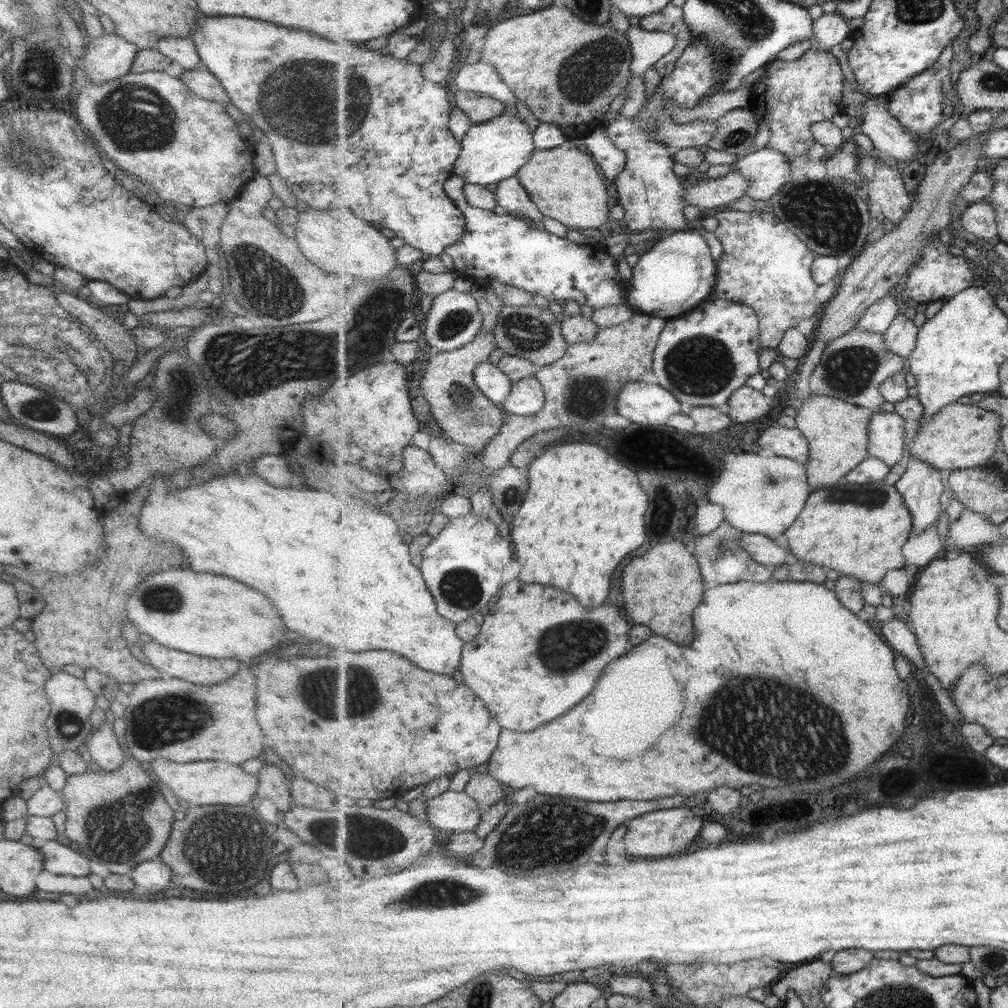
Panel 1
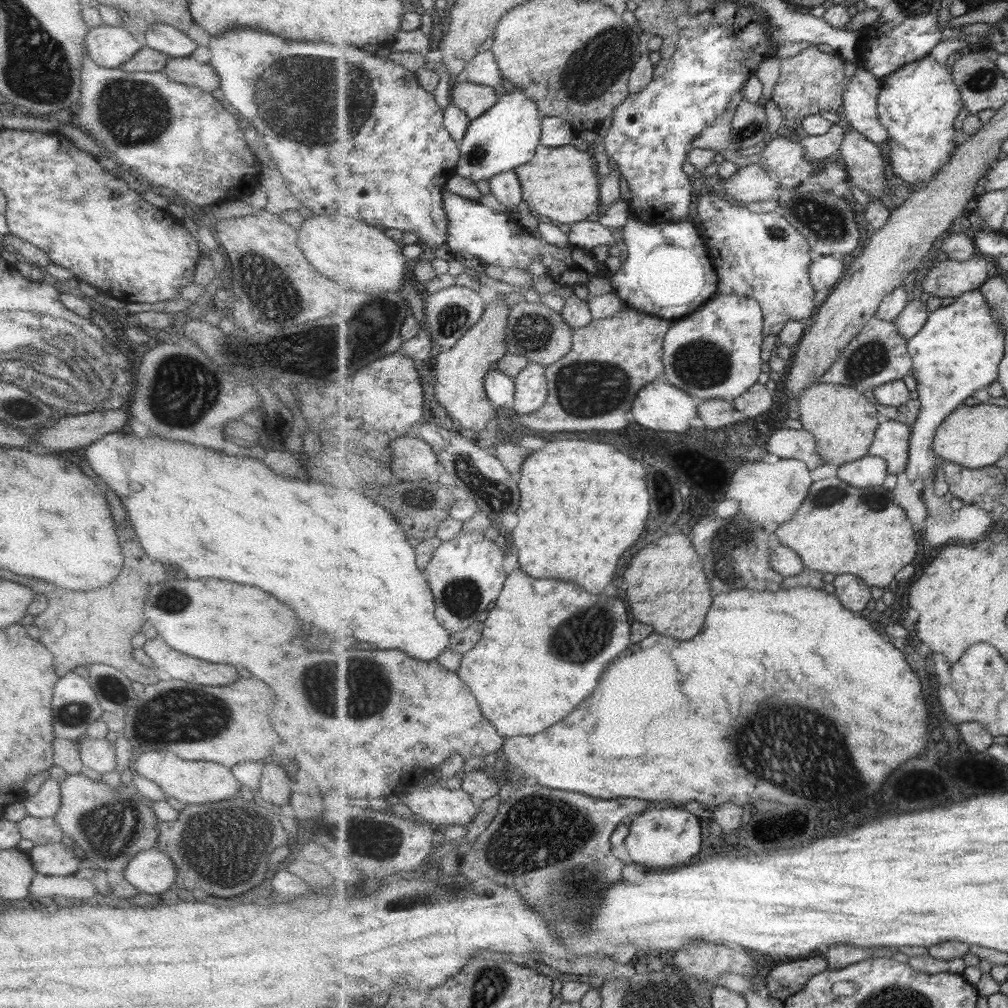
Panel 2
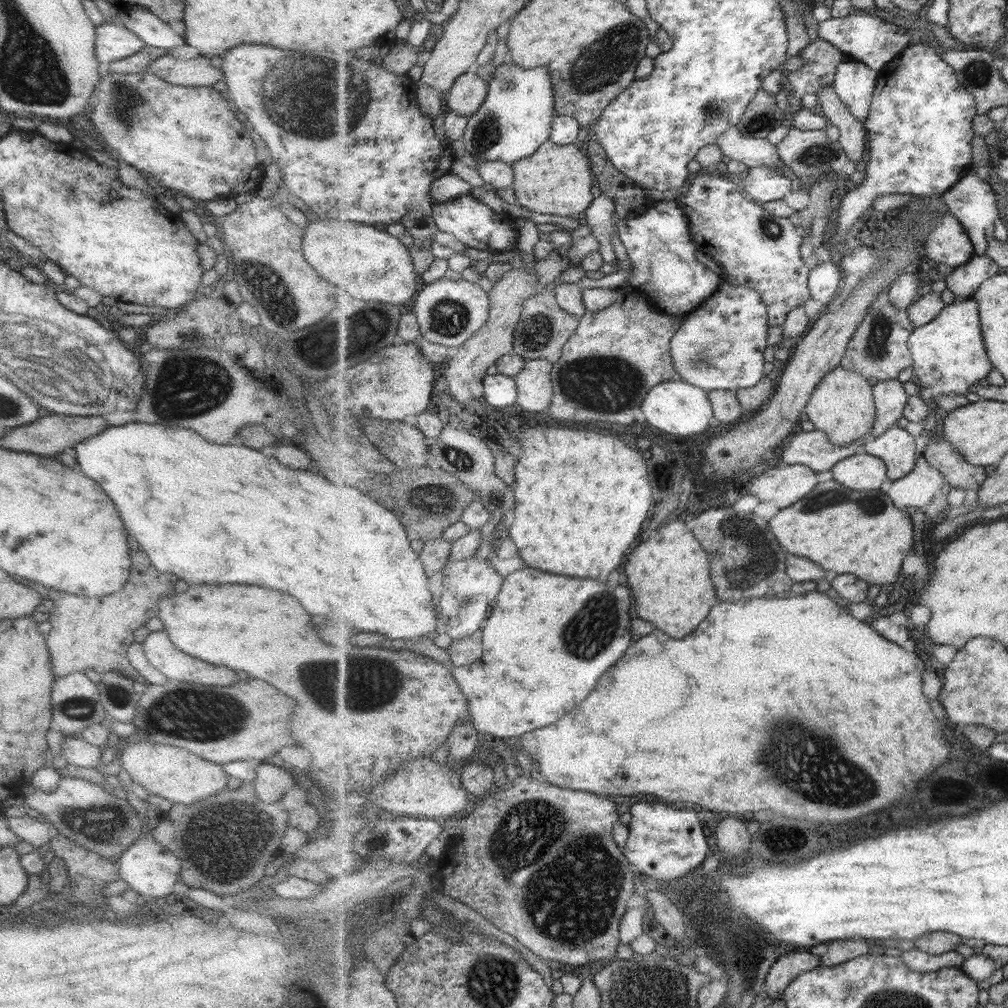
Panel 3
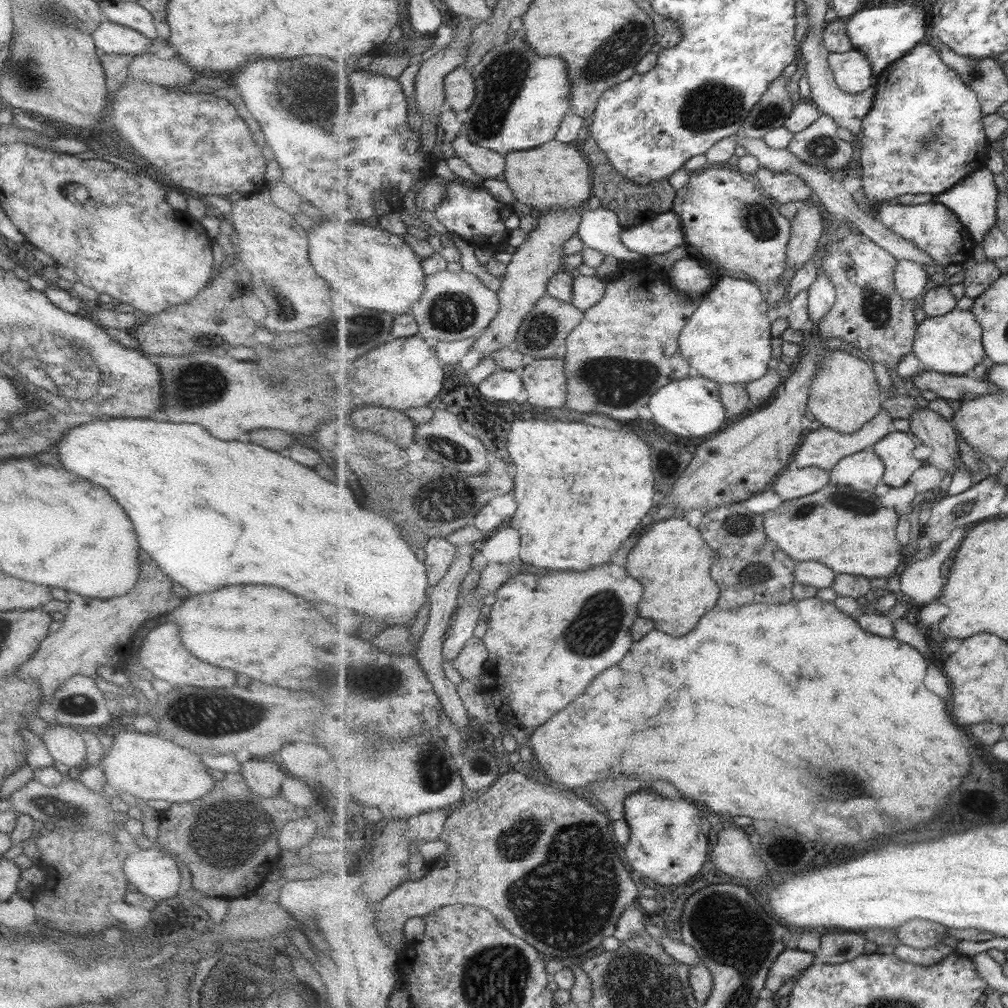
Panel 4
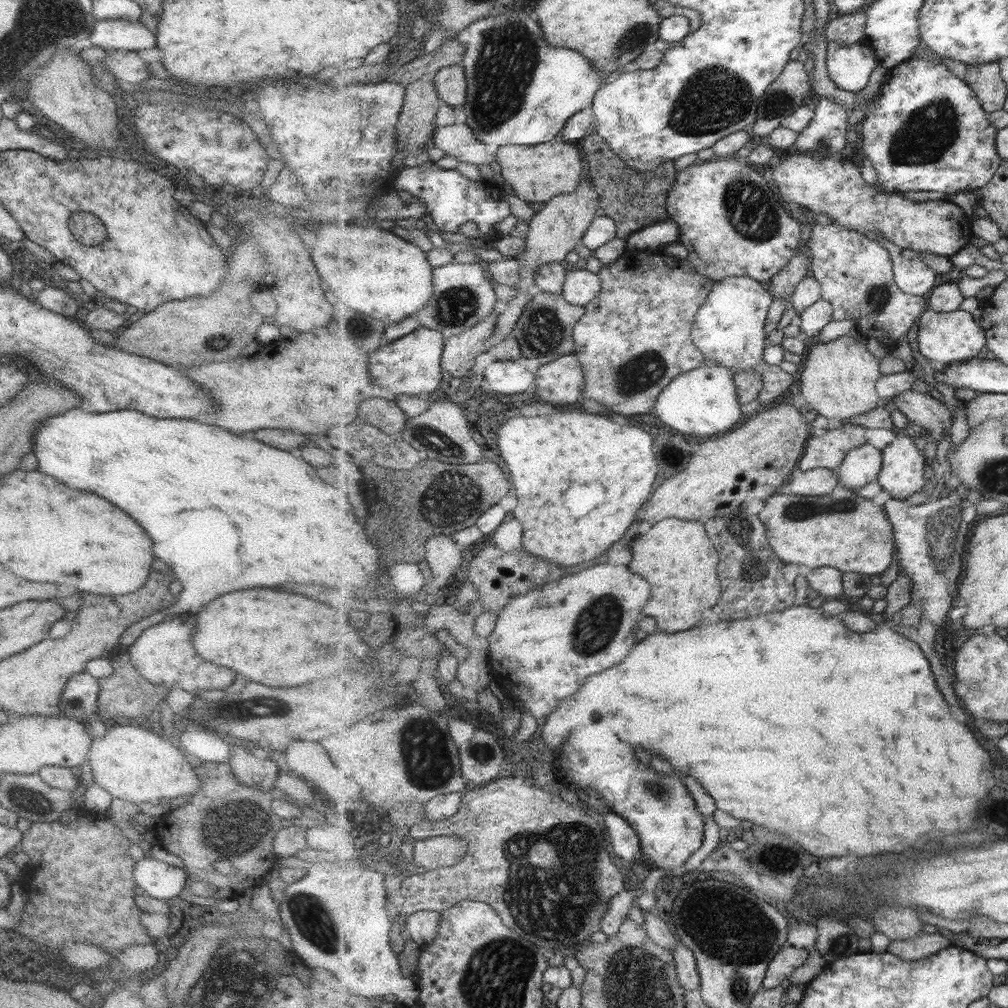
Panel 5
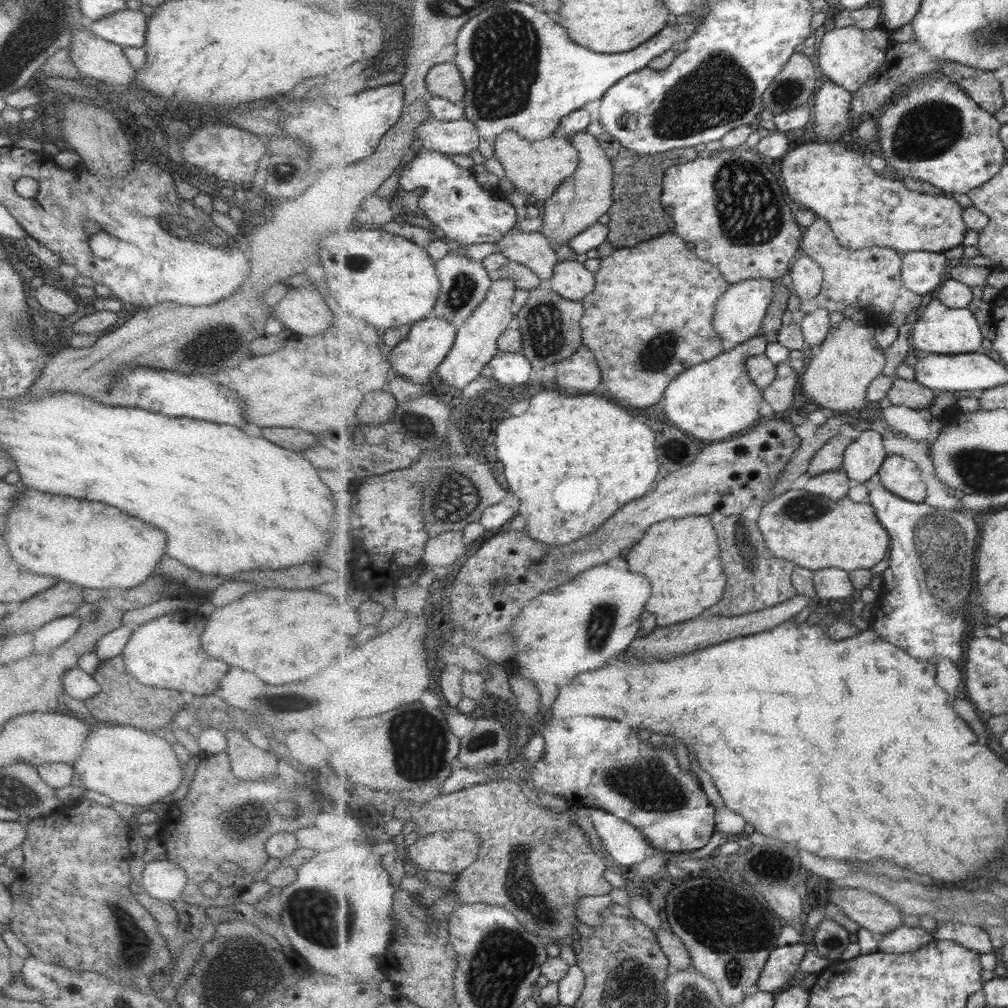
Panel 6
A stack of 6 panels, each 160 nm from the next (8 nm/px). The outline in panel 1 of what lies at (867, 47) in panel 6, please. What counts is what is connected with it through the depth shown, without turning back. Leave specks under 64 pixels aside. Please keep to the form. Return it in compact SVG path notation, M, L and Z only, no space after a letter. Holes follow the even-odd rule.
M866 94L864 105L862 106L862 117L857 124L857 129L867 135L874 144L878 152L886 157L896 160L911 160L916 152L919 152L919 144L915 140L915 135L909 133L906 128L897 120L887 107L886 99L877 95Z

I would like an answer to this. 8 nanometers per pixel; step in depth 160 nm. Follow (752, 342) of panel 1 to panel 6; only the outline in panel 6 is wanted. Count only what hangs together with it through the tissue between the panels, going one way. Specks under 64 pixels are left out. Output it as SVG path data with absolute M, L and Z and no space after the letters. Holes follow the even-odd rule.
M758 278L744 280L729 286L729 291L721 296L716 304L716 316L714 327L724 340L725 351L733 350L738 344L752 340L758 336L760 326L765 315L768 314L769 306L775 299L775 285L779 279Z

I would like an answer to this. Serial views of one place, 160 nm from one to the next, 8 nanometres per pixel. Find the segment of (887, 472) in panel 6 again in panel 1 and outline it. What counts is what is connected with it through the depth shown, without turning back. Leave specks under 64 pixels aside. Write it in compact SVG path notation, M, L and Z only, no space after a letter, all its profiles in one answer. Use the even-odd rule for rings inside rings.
M896 411L877 412L870 424L870 456L884 460L889 466L897 466L908 449L909 434L905 430L905 418Z

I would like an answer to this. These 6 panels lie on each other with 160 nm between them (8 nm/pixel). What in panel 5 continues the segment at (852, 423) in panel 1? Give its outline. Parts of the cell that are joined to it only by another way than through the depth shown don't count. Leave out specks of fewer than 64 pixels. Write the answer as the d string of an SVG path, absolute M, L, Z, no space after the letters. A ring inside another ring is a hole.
M855 331L827 343L818 342L808 350L803 371L797 374L802 396L831 423L847 422L855 415L868 413L879 406L880 396L876 389L881 378L879 362L865 347L864 338Z

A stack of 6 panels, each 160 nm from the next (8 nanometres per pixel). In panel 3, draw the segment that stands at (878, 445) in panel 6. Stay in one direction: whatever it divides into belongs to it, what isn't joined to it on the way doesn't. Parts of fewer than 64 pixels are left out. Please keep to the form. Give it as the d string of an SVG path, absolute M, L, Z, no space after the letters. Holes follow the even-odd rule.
M869 453L850 456L832 468L833 478L854 492L875 491L888 478L888 464Z

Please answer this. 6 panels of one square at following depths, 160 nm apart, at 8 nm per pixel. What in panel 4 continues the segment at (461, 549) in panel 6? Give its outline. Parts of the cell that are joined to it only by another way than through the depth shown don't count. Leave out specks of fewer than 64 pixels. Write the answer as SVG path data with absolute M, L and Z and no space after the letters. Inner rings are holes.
M443 539L431 540L424 546L426 569L431 588L437 586L458 557L457 547Z

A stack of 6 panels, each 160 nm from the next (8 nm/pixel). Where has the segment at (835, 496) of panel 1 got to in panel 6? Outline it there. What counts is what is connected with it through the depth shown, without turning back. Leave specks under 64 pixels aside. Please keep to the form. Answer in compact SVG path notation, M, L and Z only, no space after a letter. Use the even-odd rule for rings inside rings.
M791 489L762 506L758 527L769 550L781 559L812 571L840 568L854 571L873 568L891 546L889 531L870 503L857 504L849 497L835 502L807 489Z

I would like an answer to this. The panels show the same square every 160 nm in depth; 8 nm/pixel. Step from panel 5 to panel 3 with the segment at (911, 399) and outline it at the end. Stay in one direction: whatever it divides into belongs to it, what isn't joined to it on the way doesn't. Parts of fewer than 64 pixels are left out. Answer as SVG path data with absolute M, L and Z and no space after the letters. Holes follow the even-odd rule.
M933 434L932 439L926 444L923 456L931 466L945 475L948 488L961 487L978 491L989 476L985 467L970 463L944 434Z

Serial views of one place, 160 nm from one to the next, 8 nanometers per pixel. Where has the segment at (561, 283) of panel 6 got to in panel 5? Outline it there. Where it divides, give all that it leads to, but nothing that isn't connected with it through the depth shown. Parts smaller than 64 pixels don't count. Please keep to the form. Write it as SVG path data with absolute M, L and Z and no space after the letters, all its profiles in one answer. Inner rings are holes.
M585 269L569 271L563 286L562 296L569 304L586 307L595 300L603 290L602 280L598 274Z

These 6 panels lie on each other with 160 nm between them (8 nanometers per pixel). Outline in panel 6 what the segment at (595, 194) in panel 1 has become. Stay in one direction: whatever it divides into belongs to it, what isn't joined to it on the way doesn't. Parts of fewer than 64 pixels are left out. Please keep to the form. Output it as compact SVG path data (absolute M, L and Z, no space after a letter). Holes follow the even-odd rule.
M506 130L495 138L495 155L505 170L505 176L512 180L511 184L519 190L524 191L529 196L547 201L557 189L567 180L578 168L580 163L580 152L575 148L570 138L563 135L553 134L545 140L530 141L516 130Z

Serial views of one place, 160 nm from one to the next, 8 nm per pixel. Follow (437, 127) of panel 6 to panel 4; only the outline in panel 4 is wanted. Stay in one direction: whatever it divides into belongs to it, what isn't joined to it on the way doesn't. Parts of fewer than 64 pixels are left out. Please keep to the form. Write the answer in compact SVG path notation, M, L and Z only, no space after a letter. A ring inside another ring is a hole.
M464 131L459 133L451 144L456 150L456 156L468 162L484 179L497 178L506 171L506 157L494 150L473 144Z

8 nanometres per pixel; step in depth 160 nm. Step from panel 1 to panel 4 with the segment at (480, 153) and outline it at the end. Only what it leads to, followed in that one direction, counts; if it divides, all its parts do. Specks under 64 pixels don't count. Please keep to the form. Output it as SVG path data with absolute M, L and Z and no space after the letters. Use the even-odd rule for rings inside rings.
M521 29L511 36L505 35L487 51L474 65L472 75L476 80L477 94L467 110L468 118L463 120L463 130L473 144L494 150L501 156L505 157L508 152L531 150L555 140L563 119L572 112L572 78L567 72L567 62L556 56L537 54Z

